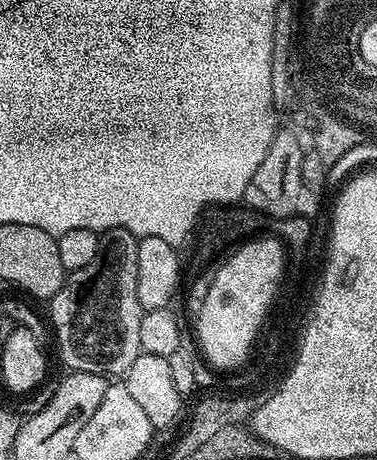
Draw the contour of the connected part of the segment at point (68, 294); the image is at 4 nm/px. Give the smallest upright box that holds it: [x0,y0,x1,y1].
[50,228,145,378]

